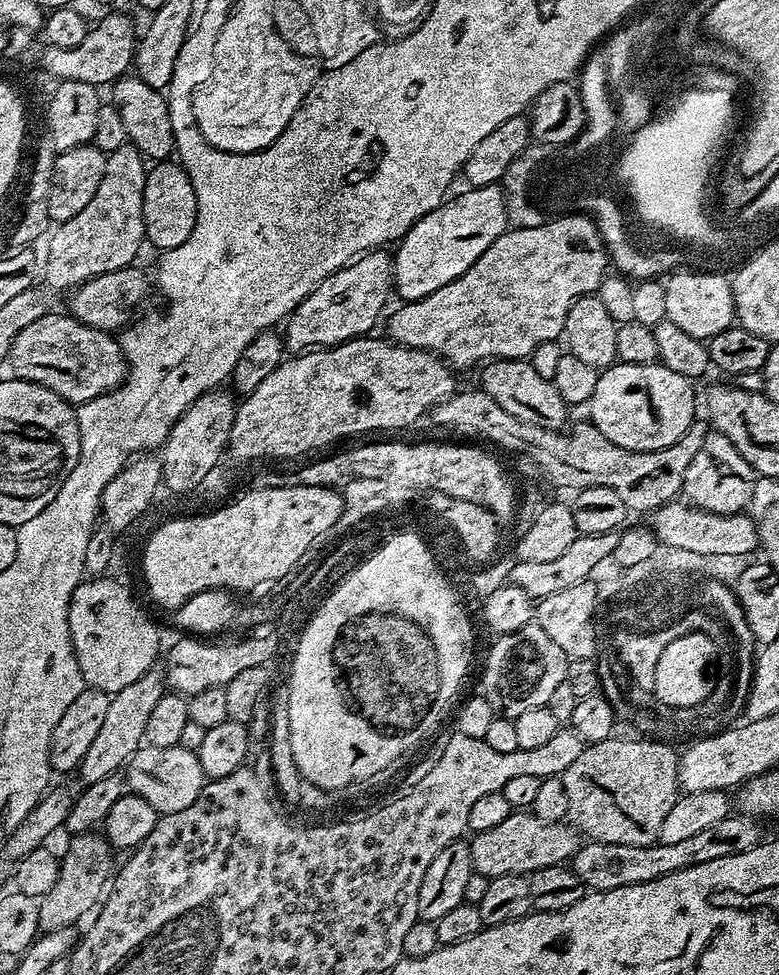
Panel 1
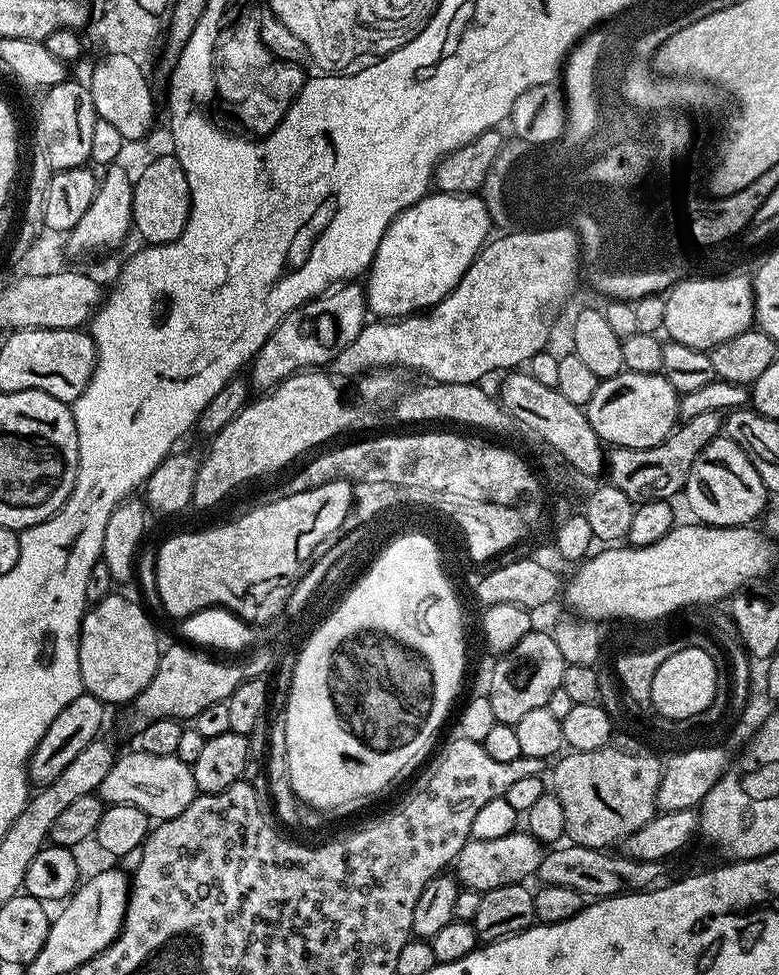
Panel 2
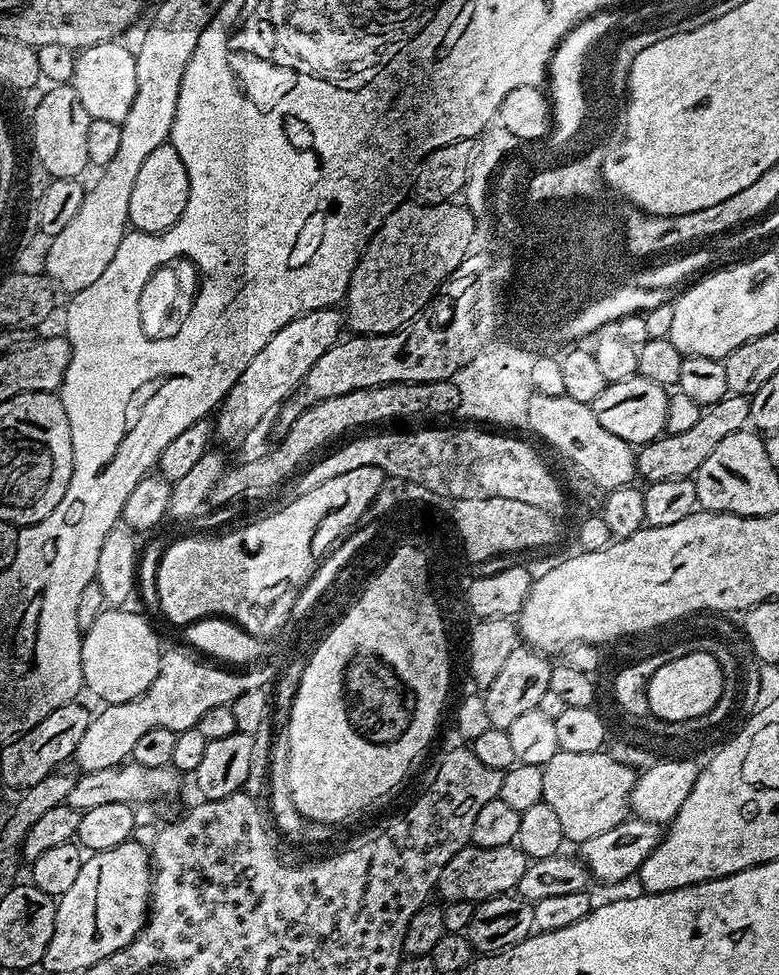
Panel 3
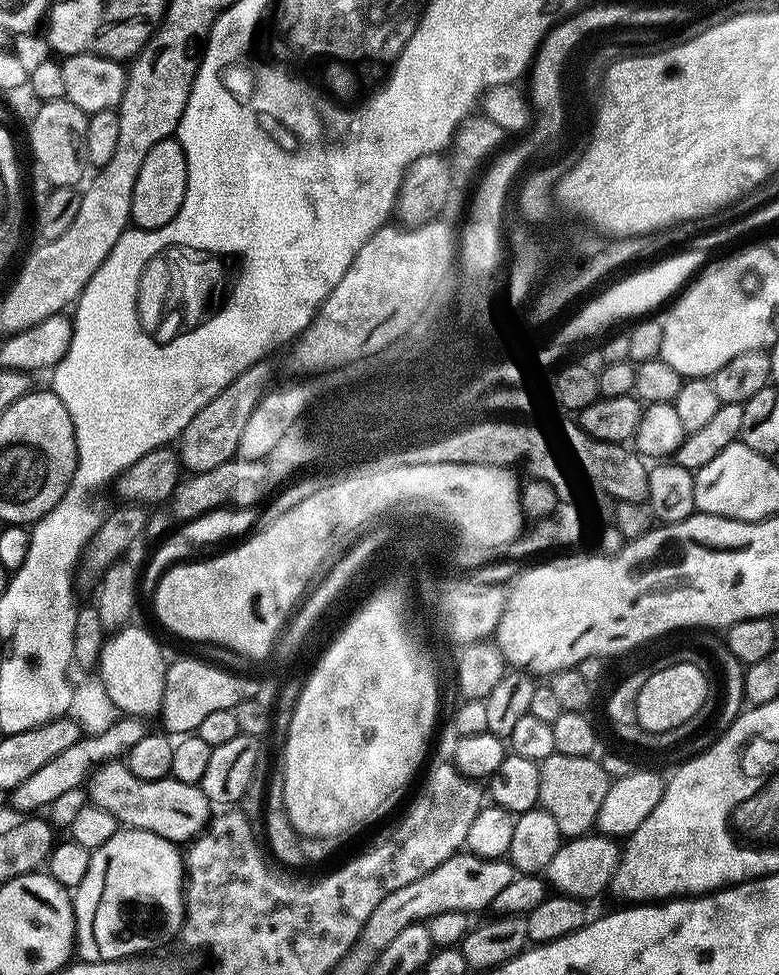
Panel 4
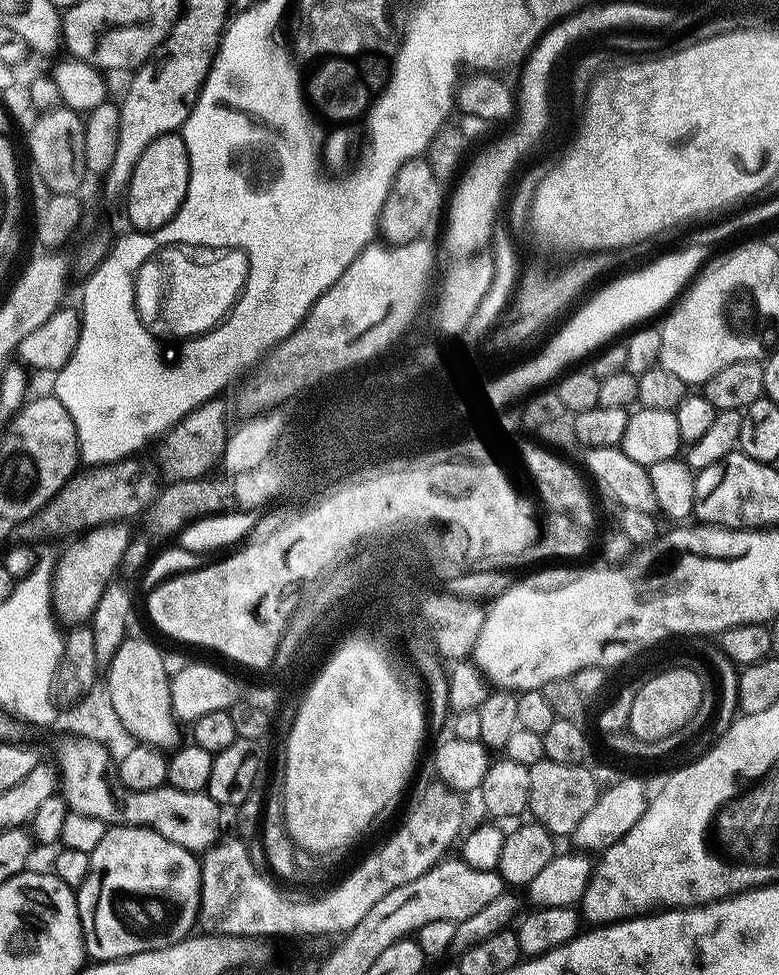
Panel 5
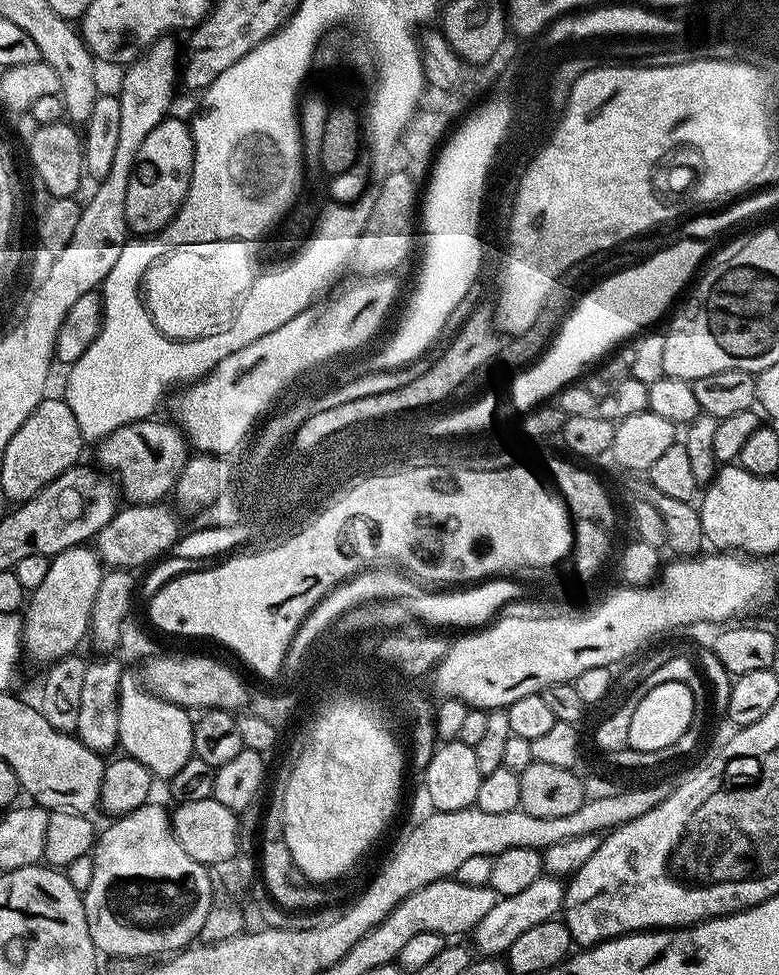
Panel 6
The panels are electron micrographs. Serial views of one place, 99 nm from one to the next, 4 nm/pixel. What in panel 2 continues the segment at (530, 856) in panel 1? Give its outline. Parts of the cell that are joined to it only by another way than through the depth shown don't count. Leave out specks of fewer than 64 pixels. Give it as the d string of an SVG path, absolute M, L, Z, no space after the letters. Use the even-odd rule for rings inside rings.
M527 830L511 832L506 834L506 838L470 839L456 856L454 875L464 888L472 888L483 894L498 886L527 881L527 876L535 877L545 853L540 841L535 840Z

